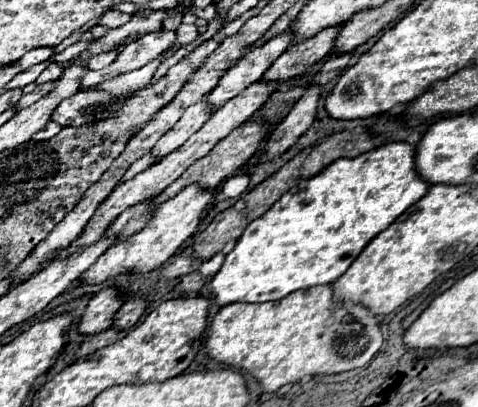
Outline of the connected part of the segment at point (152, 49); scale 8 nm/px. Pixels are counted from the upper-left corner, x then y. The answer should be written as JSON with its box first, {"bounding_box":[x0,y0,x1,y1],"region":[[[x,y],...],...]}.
{"bounding_box":[81,28,177,88],"region":[[[161,28],[157,32],[151,32],[151,34],[143,36],[137,42],[127,44],[121,50],[121,54],[118,55],[117,59],[108,67],[100,72],[87,72],[81,78],[81,86],[83,88],[97,86],[97,84],[101,84],[101,82],[105,82],[109,78],[131,72],[131,70],[137,70],[137,68],[149,64],[153,58],[157,58],[161,52],[165,52],[169,46],[173,46],[175,38],[177,38],[175,32]]]}

